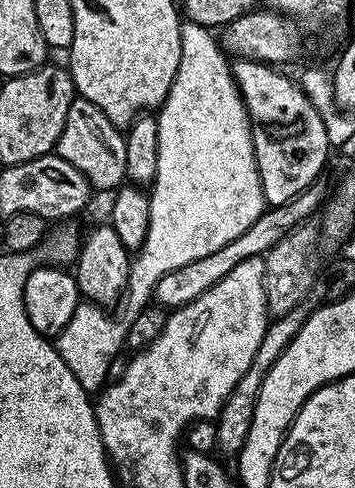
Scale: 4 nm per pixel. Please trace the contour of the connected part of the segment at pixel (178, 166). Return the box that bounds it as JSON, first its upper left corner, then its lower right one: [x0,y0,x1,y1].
[57,22,265,394]

